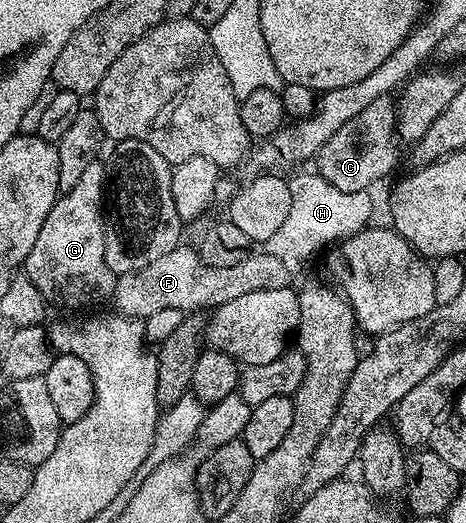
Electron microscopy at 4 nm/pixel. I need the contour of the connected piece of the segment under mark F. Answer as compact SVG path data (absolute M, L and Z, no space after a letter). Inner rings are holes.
M179 246L171 250L171 254L163 254L163 258L155 258L147 266L134 272L123 272L117 276L117 285L111 297L116 311L122 316L144 318L155 314L158 310L179 310L186 314L198 310L212 310L218 304L231 302L231 298L239 298L243 294L255 294L255 290L279 290L290 287L291 270L279 262L274 255L257 250L239 266L207 266L201 261L192 247Z

